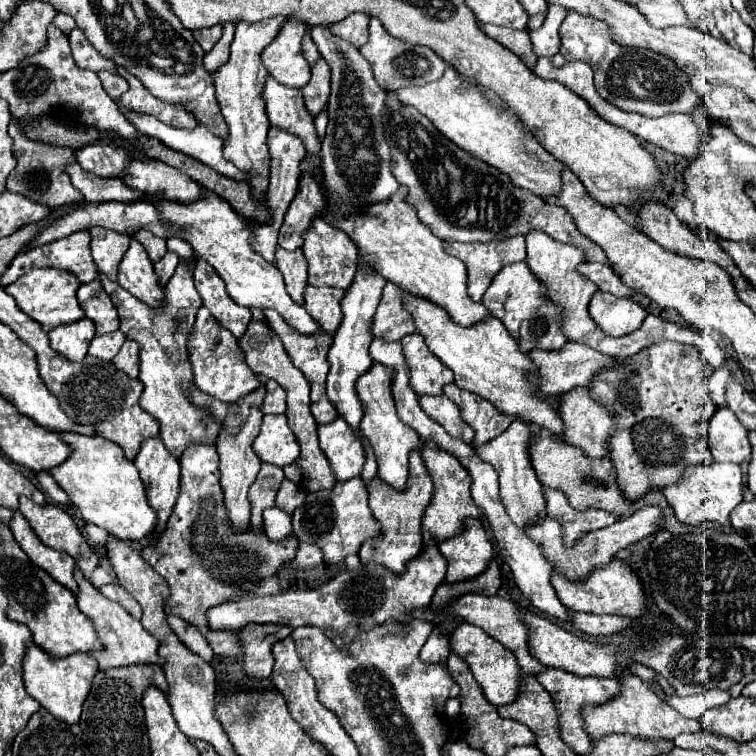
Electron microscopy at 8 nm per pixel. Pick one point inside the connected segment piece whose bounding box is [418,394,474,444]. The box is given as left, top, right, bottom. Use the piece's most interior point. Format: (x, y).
(446, 413)

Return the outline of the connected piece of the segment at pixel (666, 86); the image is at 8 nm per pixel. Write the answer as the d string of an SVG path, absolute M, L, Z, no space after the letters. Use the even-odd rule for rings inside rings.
M570 12L560 26L560 38L560 54L566 60L582 60L590 64L594 70L594 84L598 94L624 112L656 118L670 112L692 114L692 110L702 104L702 98L690 86L690 78L686 78L686 74L682 74L682 70L670 62L670 58L658 52L628 48L614 42L610 38L610 26L606 26L602 20Z

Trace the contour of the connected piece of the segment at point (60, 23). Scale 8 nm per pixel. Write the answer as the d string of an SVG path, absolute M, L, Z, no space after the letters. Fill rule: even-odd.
M58 12L52 22L54 22L56 28L62 28L62 32L66 32L66 34L76 26L76 20L70 14L64 14L64 12Z

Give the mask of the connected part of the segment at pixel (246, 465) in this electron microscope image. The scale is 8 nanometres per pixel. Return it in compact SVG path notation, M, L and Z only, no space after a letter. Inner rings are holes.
M260 386L246 398L240 398L238 402L234 402L234 406L230 408L226 426L222 430L222 436L218 436L218 440L216 440L216 448L218 448L218 456L220 456L220 486L224 492L224 506L228 512L228 520L230 520L234 532L244 532L250 526L248 488L256 480L256 474L262 464L262 460L252 450L252 442L258 436L260 422L262 422L262 412L258 408L262 404L262 396L264 396L264 386Z

